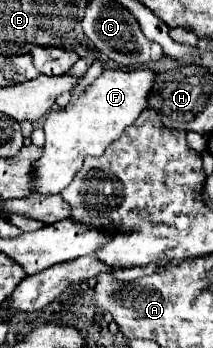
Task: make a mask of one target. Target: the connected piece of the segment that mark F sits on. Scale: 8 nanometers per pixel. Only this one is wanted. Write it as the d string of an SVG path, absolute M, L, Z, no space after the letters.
M103 71L81 95L73 95L67 107L53 109L45 119L47 141L43 145L43 155L31 165L33 195L57 195L65 185L71 183L73 175L79 171L85 155L103 155L109 143L121 137L123 129L129 127L137 113L147 107L147 93L155 73L143 71Z

